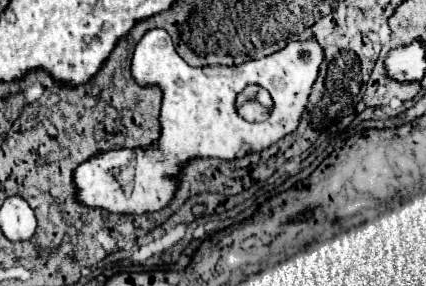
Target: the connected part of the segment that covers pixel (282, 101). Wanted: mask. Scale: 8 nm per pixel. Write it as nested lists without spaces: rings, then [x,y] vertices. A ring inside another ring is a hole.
[[[163,29],[148,31],[136,45],[131,62],[131,73],[134,80],[141,86],[146,87],[150,82],[157,82],[163,89],[163,105],[161,105],[161,137],[149,145],[149,149],[117,149],[117,151],[101,151],[77,165],[73,171],[73,181],[77,189],[79,205],[93,207],[93,209],[105,209],[109,213],[153,213],[165,209],[169,201],[173,201],[173,193],[177,191],[177,175],[179,171],[195,157],[217,157],[217,159],[241,159],[249,153],[261,153],[263,149],[277,143],[281,137],[293,133],[299,125],[299,119],[303,115],[303,109],[309,101],[309,91],[313,81],[317,79],[319,65],[323,61],[323,49],[317,43],[315,37],[309,37],[305,41],[289,41],[283,49],[277,53],[271,53],[263,59],[247,61],[237,67],[191,67],[176,54],[170,35]],[[249,83],[257,83],[265,87],[273,101],[273,113],[263,123],[249,123],[241,119],[235,111],[235,97],[239,91],[243,91]],[[127,161],[135,163],[135,179],[133,179],[133,197],[121,193],[117,181],[113,179],[111,171],[127,165]]]

